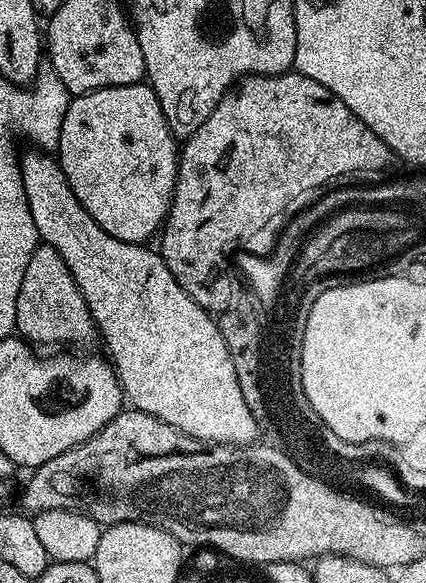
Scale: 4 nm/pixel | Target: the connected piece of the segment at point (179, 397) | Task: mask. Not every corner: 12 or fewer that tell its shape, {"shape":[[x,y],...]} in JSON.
{"shape":[[51,152],[20,157],[127,404],[253,444],[217,318],[106,235]]}

